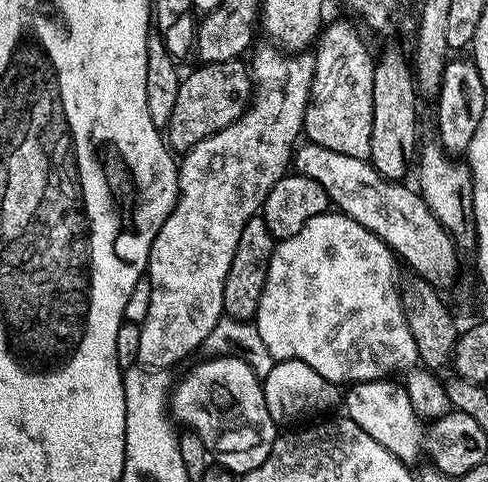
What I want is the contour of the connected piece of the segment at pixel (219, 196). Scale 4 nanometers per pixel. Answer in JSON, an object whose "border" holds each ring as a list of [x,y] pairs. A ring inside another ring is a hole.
{"border":[[[273,44],[265,45],[255,45],[248,58],[248,69],[252,83],[252,101],[246,107],[245,112],[232,124],[228,124],[228,128],[224,128],[220,132],[200,140],[200,144],[196,144],[191,150],[185,151],[178,162],[178,203],[175,204],[174,210],[168,216],[168,220],[164,220],[160,232],[156,232],[156,240],[152,240],[150,259],[146,265],[146,274],[149,277],[150,287],[152,288],[152,300],[148,300],[148,316],[140,324],[142,331],[140,332],[138,362],[149,369],[169,371],[171,369],[170,366],[184,361],[188,354],[192,353],[193,350],[197,351],[201,347],[202,342],[208,336],[208,332],[212,332],[212,328],[216,328],[216,324],[224,317],[222,312],[224,280],[228,276],[228,268],[232,264],[232,256],[236,252],[236,244],[240,240],[240,232],[244,232],[244,224],[248,224],[248,220],[261,211],[270,189],[288,172],[288,163],[291,161],[292,151],[295,149],[299,139],[303,137],[306,125],[306,108],[310,103],[310,89],[314,79],[314,54],[310,52],[283,52]]]}

